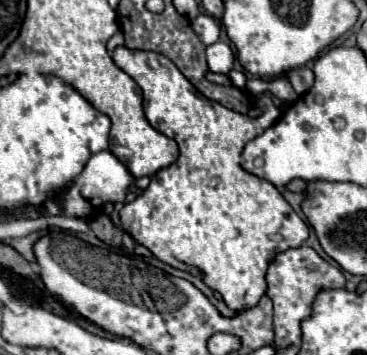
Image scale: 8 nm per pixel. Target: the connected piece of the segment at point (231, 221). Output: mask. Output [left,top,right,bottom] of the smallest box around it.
[112,46,308,310]

